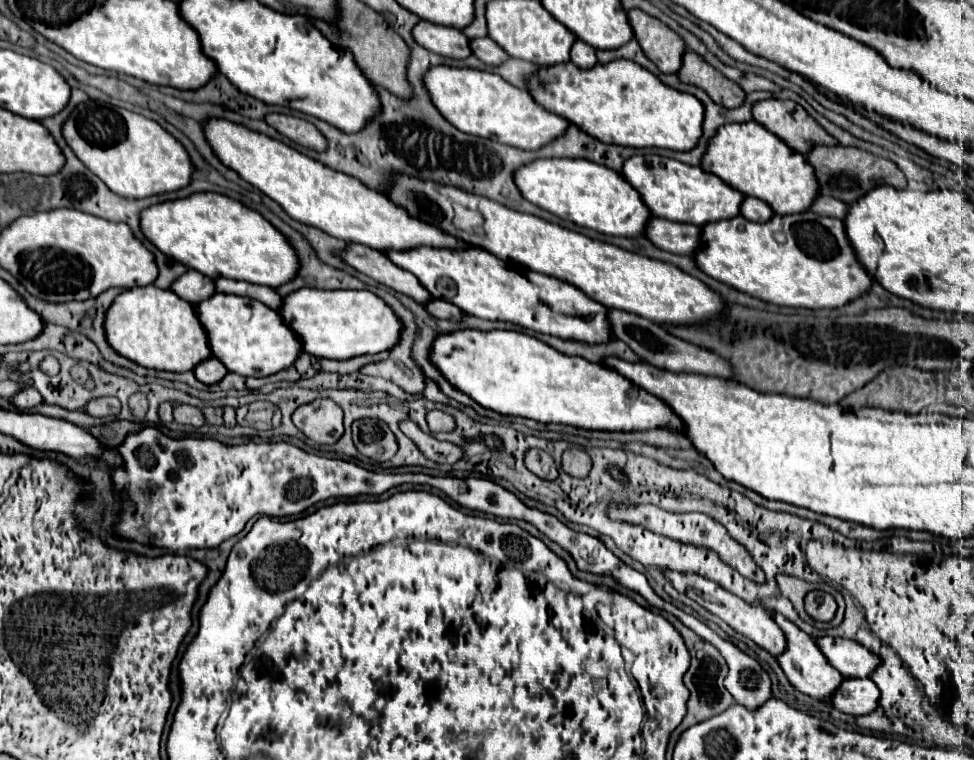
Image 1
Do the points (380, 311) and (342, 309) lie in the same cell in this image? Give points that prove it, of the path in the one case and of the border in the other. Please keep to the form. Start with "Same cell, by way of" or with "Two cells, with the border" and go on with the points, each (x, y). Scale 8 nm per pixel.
Same cell, by way of (361, 308)

